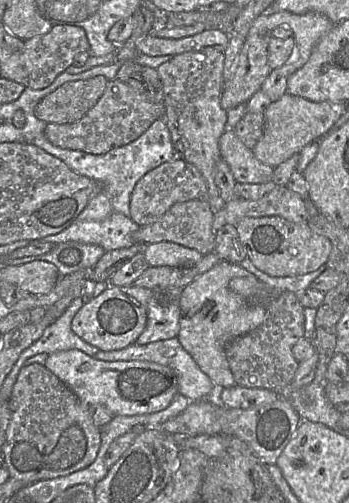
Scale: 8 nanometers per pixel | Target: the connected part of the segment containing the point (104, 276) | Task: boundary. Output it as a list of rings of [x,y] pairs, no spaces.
[[[134,244],[131,247],[128,248],[121,248],[121,249],[116,249],[112,251],[105,252],[105,254],[101,257],[101,259],[97,262],[97,264],[88,271],[88,279],[85,281],[85,283],[82,286],[82,293],[83,293],[83,288],[85,287],[87,281],[93,281],[96,283],[99,282],[109,282],[110,278],[125,264],[127,263],[130,259],[132,259],[135,255],[138,253],[141,253],[144,250],[144,246],[147,244]]]

